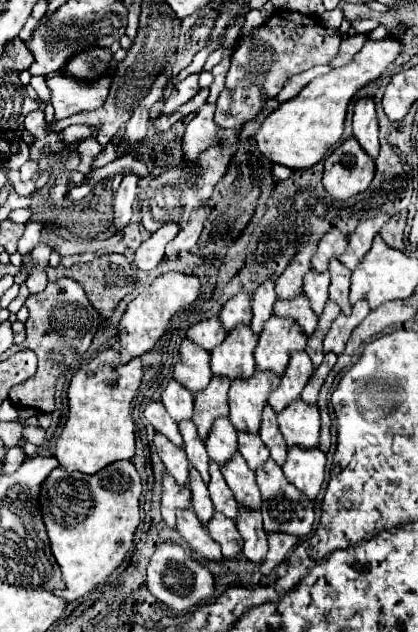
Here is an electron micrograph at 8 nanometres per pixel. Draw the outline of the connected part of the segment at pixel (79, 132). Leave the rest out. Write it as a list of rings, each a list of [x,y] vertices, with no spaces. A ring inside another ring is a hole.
[[[71,125],[59,133],[59,141],[65,144],[76,142],[77,139],[90,137],[90,129],[86,125]]]

